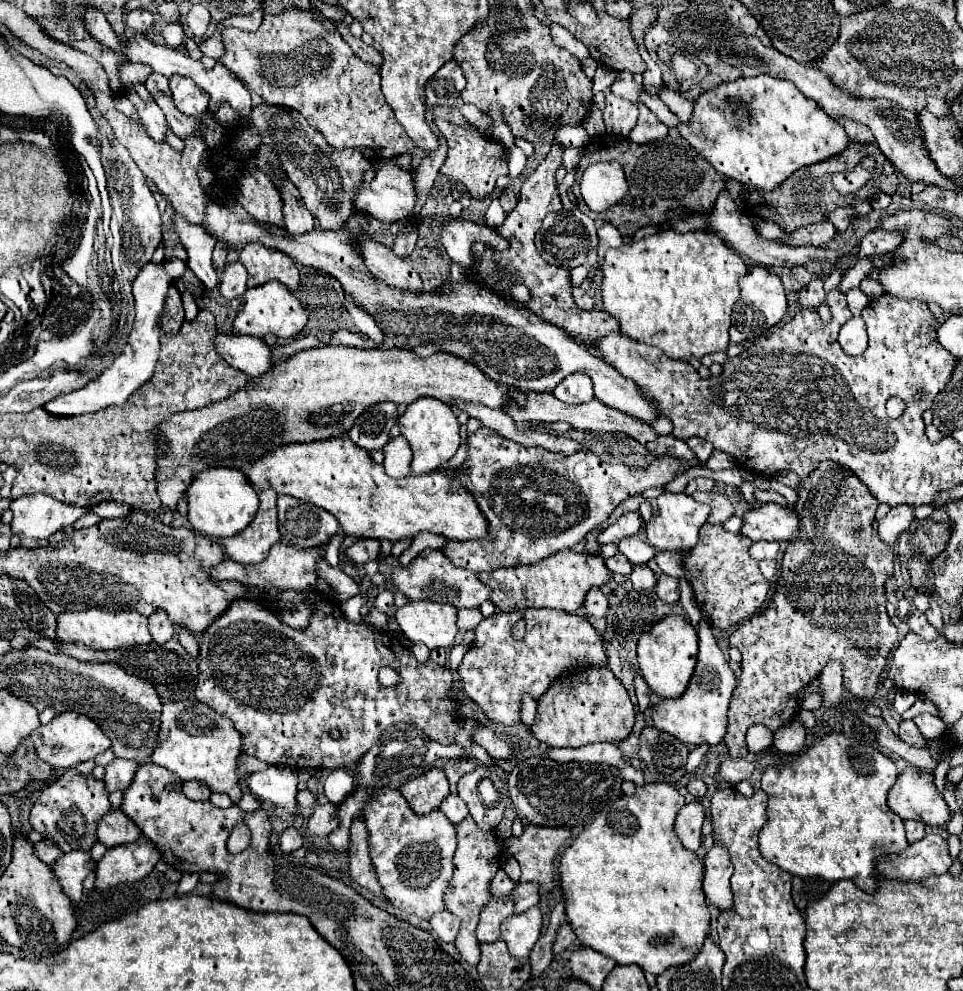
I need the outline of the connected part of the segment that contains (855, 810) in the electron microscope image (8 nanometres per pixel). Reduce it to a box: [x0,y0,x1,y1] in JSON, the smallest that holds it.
[758,733,908,895]

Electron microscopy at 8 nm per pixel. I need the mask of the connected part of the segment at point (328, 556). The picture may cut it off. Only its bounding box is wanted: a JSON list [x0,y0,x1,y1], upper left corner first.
[324,531,344,567]

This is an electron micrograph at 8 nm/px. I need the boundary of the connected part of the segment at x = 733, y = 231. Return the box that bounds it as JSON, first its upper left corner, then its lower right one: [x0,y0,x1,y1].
[708,189,840,267]

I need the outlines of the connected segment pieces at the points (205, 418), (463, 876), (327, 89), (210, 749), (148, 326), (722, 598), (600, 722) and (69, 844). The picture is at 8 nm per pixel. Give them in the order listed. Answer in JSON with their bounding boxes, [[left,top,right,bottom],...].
[[158,345,528,511],[446,815,502,965],[222,7,414,161],[152,699,244,804],[44,257,187,417],[682,523,770,629],[532,669,634,747],[30,769,110,853]]

